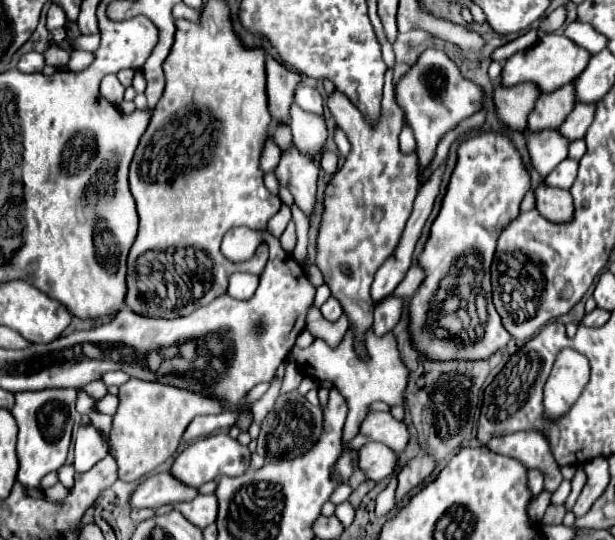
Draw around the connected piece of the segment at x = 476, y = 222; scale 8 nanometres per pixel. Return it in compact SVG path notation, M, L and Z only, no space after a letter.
M486 131L460 143L458 161L450 175L450 183L446 187L440 213L434 219L424 251L418 255L416 261L424 269L426 277L408 303L410 339L414 339L414 347L418 347L418 351L422 351L426 359L488 359L496 351L502 351L508 345L510 333L502 327L500 315L496 313L492 300L487 304L488 321L484 337L470 347L440 339L434 331L428 329L428 301L434 297L440 282L449 274L452 263L460 255L472 251L476 253L482 267L490 267L498 235L508 223L514 221L514 217L520 215L520 203L528 191L530 191L530 173L522 161L522 155L504 133Z

